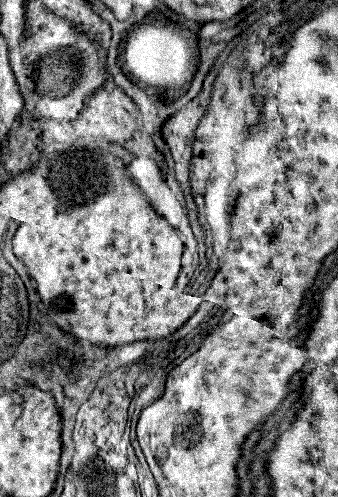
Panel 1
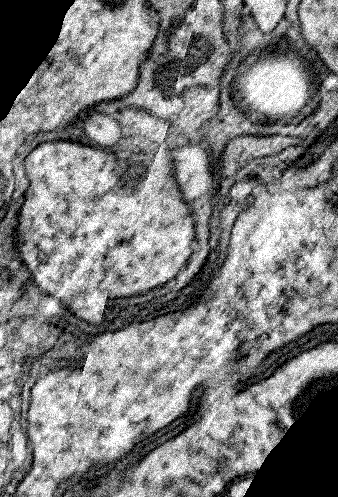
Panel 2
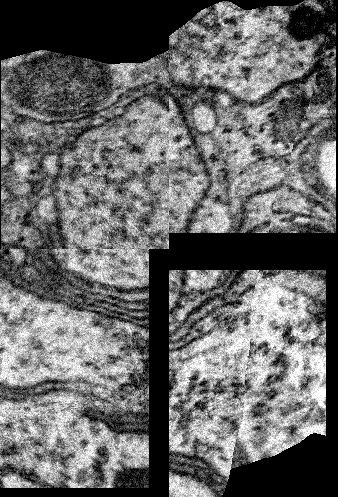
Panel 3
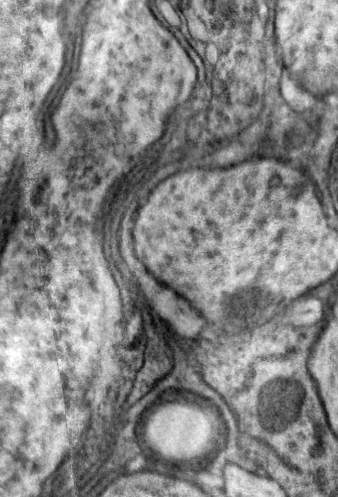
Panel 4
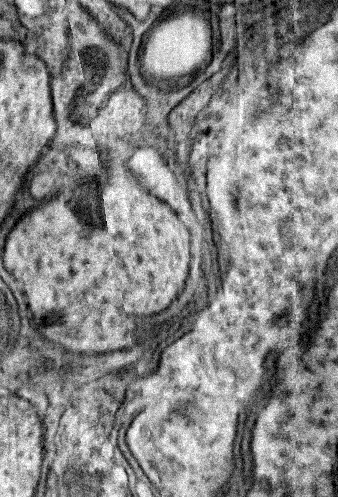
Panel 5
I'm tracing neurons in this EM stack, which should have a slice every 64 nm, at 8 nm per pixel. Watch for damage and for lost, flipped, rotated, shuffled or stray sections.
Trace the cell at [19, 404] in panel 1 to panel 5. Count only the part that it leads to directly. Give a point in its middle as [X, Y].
[4, 443]

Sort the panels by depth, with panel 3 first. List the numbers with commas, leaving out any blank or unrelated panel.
3, 2, 4, 5, 1

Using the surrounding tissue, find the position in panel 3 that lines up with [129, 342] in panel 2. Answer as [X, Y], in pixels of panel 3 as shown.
[45, 315]

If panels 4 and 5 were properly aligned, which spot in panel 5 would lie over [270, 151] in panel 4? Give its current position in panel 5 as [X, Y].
[70, 358]

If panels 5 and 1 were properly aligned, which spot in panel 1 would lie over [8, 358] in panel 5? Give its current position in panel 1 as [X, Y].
[19, 345]

